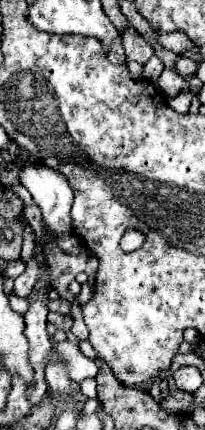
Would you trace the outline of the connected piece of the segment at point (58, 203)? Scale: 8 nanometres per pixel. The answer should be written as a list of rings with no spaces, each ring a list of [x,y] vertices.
[[[30,163],[20,171],[20,183],[32,193],[36,205],[42,209],[46,227],[54,235],[72,229],[72,189],[62,173],[48,169],[48,165]]]

